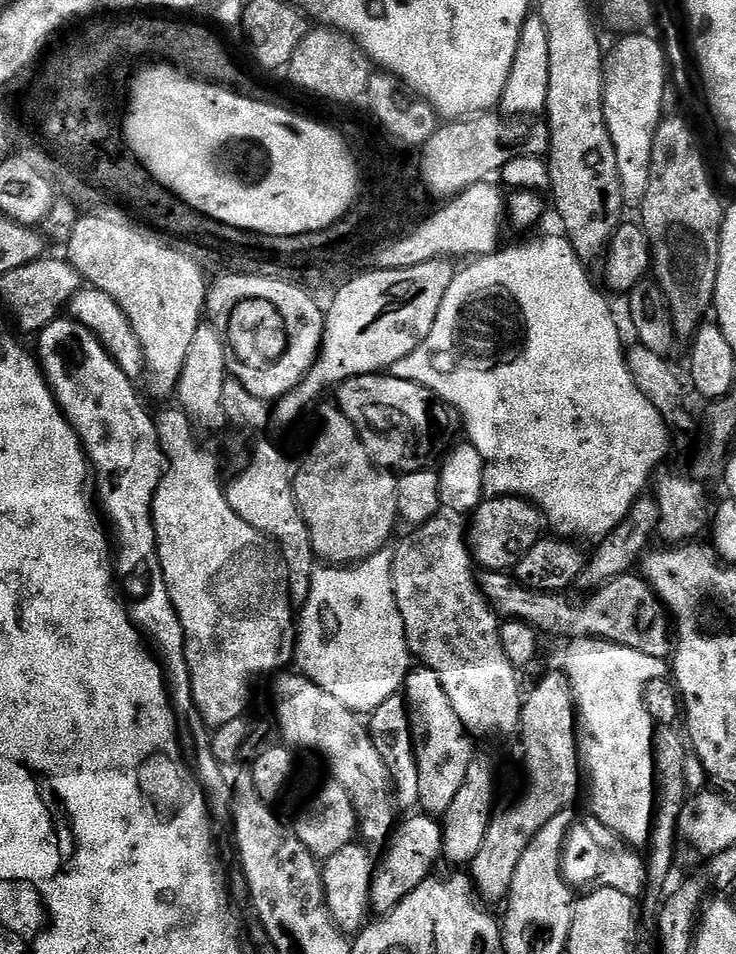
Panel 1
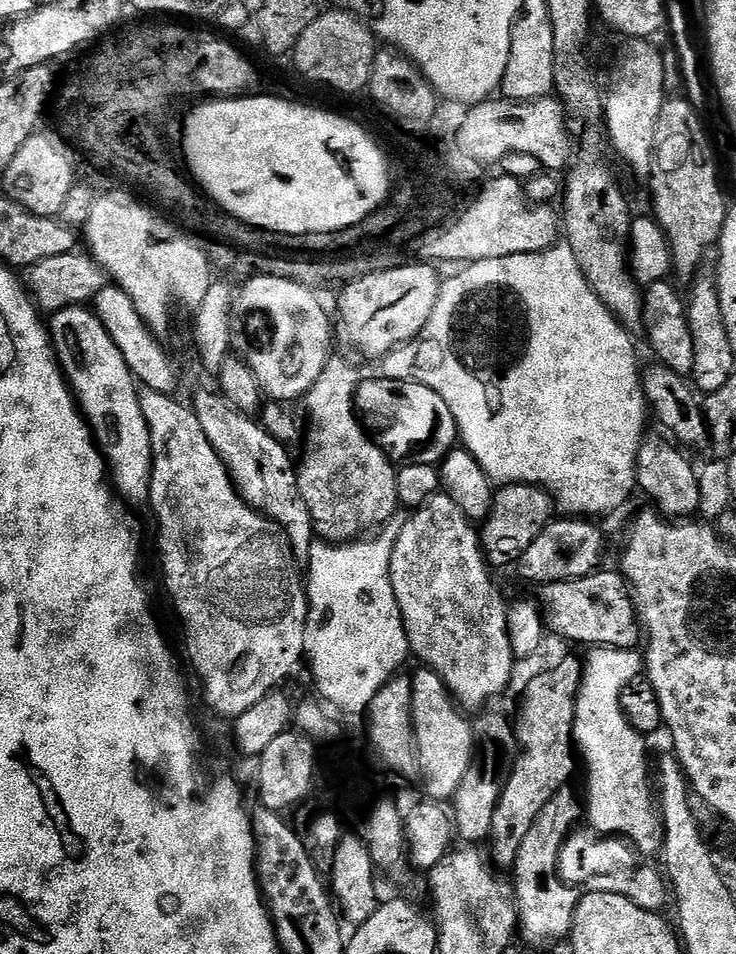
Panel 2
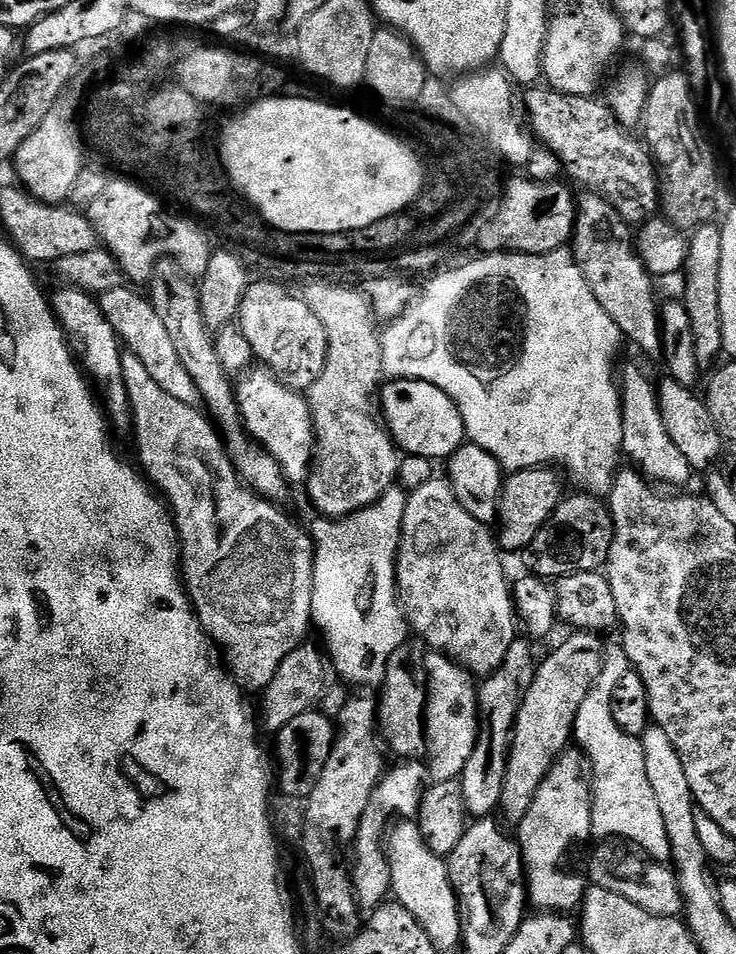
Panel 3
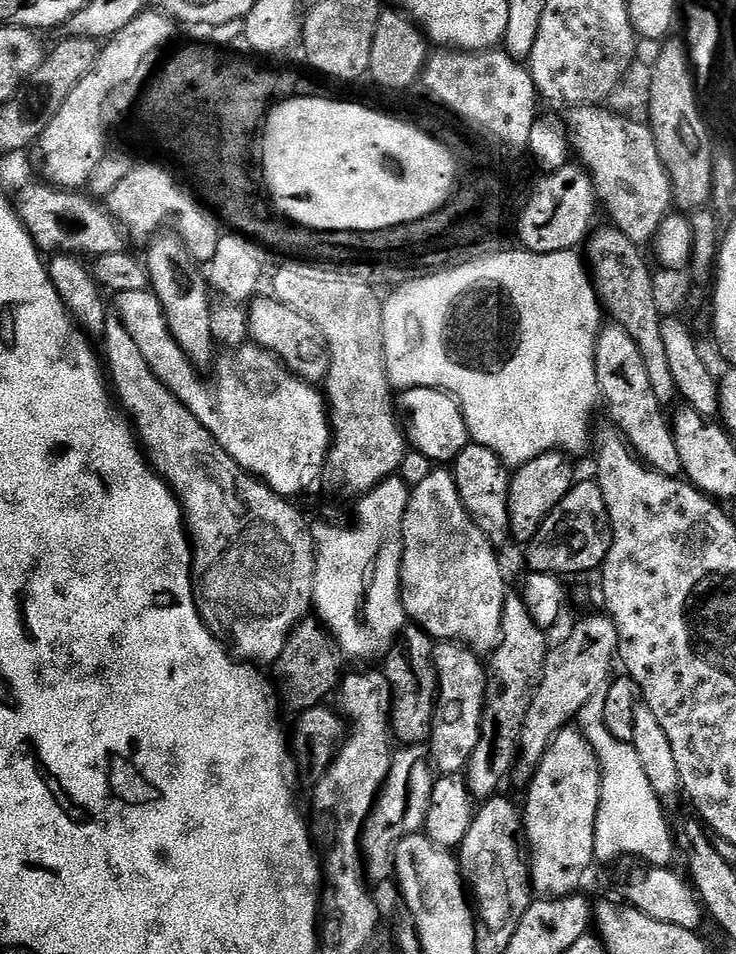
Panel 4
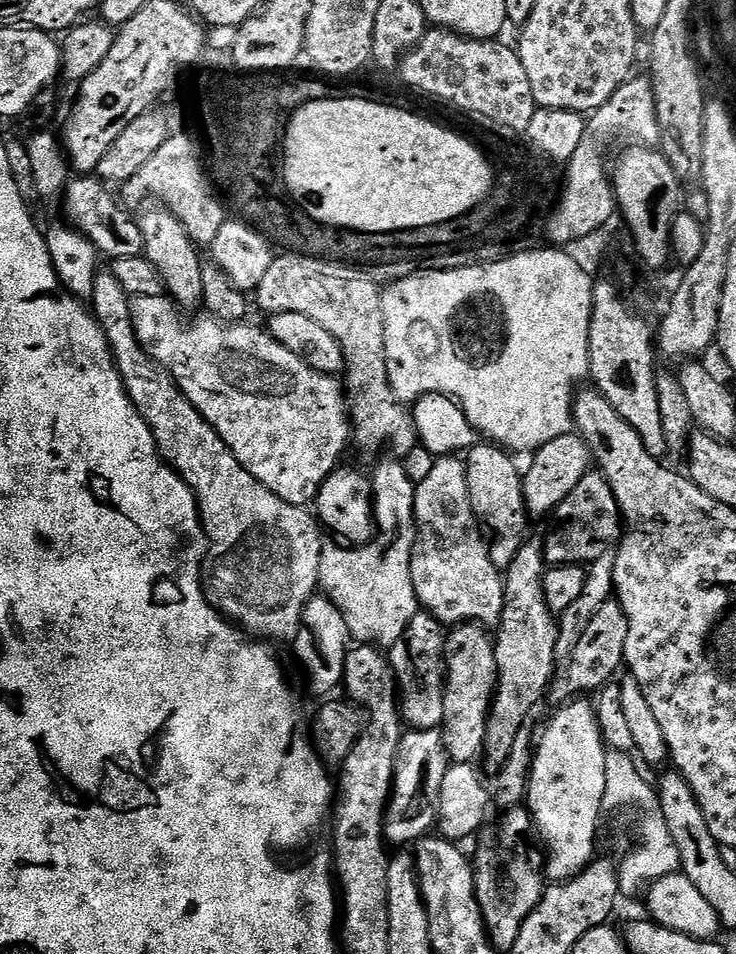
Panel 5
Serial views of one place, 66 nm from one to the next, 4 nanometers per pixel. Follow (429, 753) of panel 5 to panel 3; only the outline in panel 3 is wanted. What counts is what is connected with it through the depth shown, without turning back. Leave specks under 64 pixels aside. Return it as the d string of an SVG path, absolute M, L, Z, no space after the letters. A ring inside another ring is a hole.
M400 762L395 766L397 768L389 767L385 771L374 794L370 794L370 802L366 802L356 837L350 845L352 891L356 894L356 903L364 910L379 908L389 899L392 890L392 871L388 866L389 855L386 851L388 820L395 816L419 817L420 803L426 791L426 768L423 763Z

